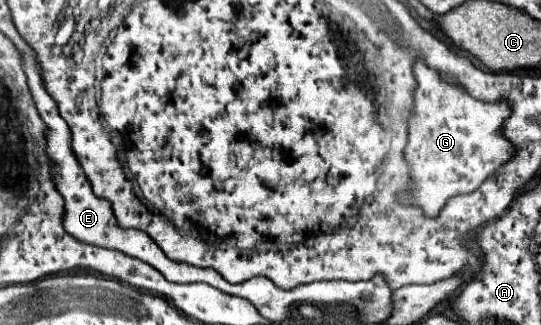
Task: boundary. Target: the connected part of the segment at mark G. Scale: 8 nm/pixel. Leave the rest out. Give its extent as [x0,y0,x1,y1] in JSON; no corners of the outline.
[399,59,515,217]

